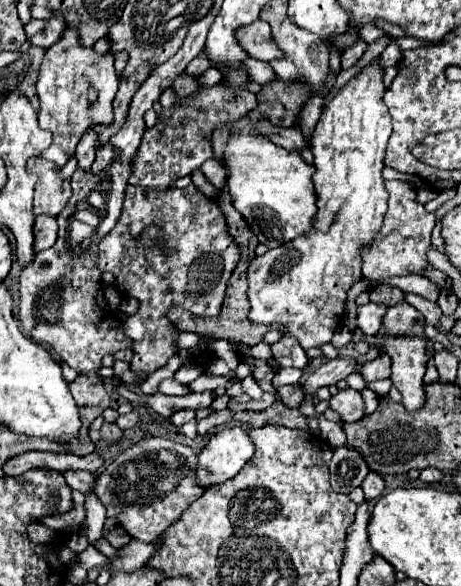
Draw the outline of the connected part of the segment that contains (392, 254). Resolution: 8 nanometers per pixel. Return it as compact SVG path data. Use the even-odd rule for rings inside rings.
M385 181L389 191L389 209L385 213L383 227L375 233L373 243L361 251L363 259L363 277L377 281L387 279L393 275L407 275L417 273L421 275L423 269L429 265L427 249L431 245L431 231L435 227L435 215L425 211L421 203L417 203L417 191L405 181Z

